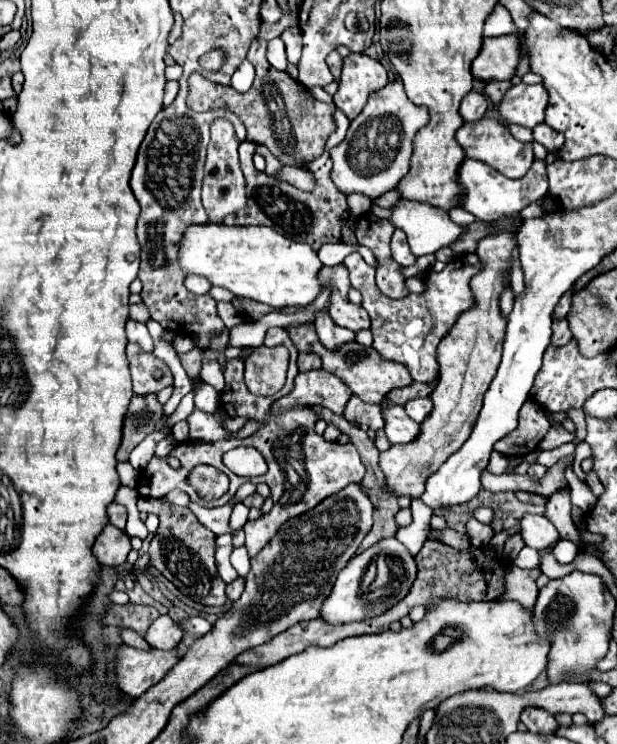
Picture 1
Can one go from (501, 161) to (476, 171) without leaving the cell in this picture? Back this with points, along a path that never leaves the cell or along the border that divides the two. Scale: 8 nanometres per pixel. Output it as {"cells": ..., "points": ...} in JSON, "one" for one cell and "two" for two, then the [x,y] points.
{"cells":"two","points":[[466,158],[480,160],[503,174],[503,176],[513,180],[521,179],[524,175],[527,175],[534,159]]}

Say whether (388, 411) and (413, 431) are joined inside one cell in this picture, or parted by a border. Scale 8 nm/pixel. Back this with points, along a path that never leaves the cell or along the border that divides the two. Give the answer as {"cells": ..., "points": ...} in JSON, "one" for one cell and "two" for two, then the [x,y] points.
{"cells":"one","points":[[393,422],[411,428]]}

